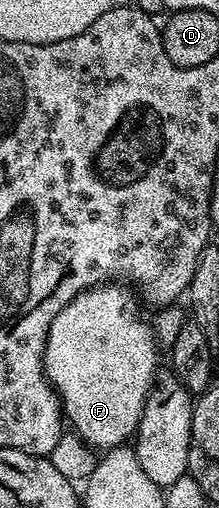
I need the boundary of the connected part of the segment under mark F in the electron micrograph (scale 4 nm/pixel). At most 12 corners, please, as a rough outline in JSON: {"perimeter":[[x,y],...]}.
{"perimeter":[[128,286],[51,321],[45,375],[101,453],[136,436],[159,344]]}

